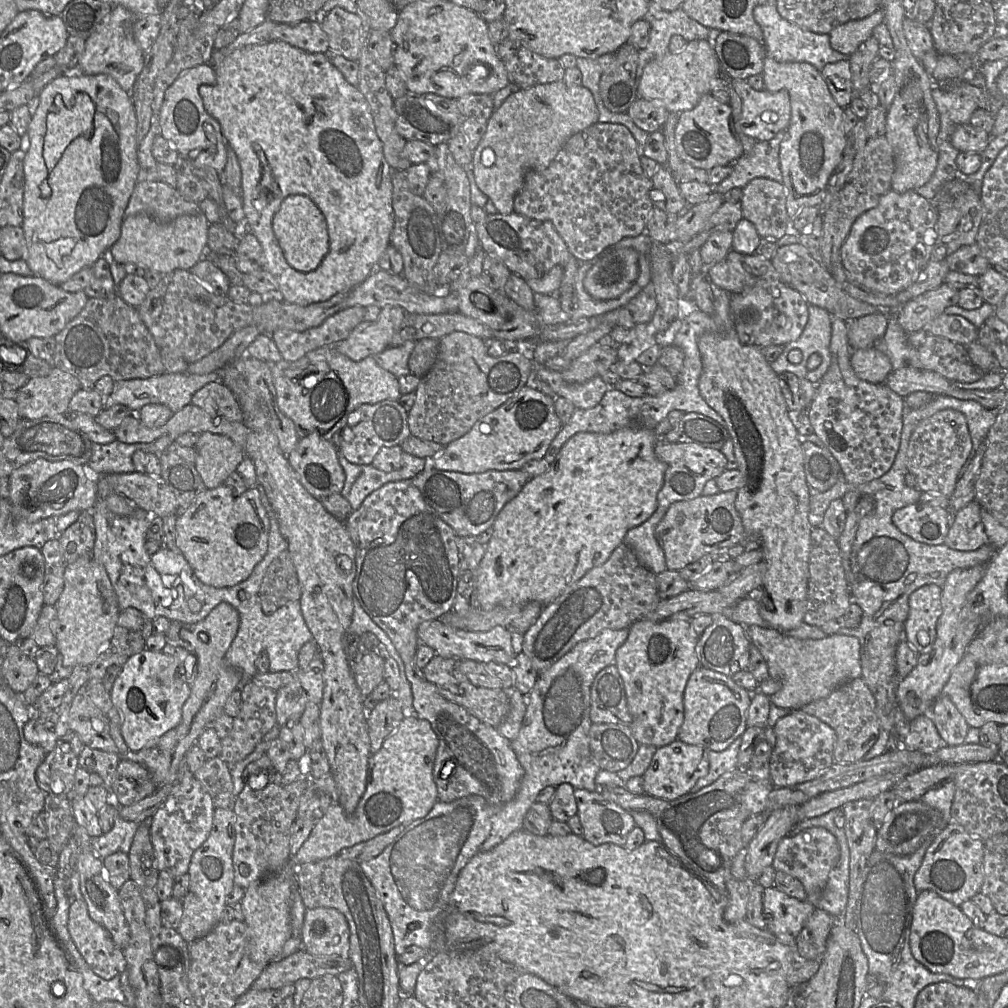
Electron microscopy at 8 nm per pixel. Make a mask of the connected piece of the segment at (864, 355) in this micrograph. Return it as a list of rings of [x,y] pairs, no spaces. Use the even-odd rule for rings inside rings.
[[[875,347],[853,350],[851,365],[857,377],[872,384],[884,384],[893,370],[888,356]]]

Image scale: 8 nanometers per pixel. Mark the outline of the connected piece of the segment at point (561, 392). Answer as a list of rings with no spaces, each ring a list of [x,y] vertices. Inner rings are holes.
[[[535,365],[535,373],[557,396],[566,398],[578,409],[595,407],[605,392],[613,387],[608,386],[601,376],[595,376],[581,384],[569,384],[563,380],[561,372],[547,369],[543,365]]]

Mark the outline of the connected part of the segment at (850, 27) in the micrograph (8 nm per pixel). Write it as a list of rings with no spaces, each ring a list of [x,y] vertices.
[[[879,8],[866,18],[851,20],[838,25],[829,33],[830,45],[842,54],[851,55],[872,36],[873,29],[883,20],[884,12]]]

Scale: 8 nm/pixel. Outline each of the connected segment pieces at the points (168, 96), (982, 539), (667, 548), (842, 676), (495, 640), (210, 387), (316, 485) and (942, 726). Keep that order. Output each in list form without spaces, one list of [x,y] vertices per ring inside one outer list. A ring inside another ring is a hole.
[[[209,63],[184,70],[165,91],[158,119],[161,135],[175,147],[179,156],[190,159],[197,167],[210,167],[221,173],[227,163],[227,144],[220,124],[205,110],[199,94],[201,85],[215,82],[214,67]]]
[[[975,500],[959,509],[951,520],[945,545],[958,551],[975,551],[988,544],[981,519],[981,505]]]
[[[737,490],[700,495],[692,500],[674,502],[655,529],[655,537],[664,551],[667,570],[679,571],[705,555],[742,543],[746,536],[735,508]]]
[[[757,625],[746,627],[749,641],[758,648],[764,657],[769,676],[782,685],[781,689],[770,696],[773,705],[785,709],[801,709],[803,706],[828,697],[834,690],[848,681],[861,677],[860,643],[854,636],[835,633],[822,639],[799,639],[773,628]]]
[[[440,619],[422,622],[417,629],[420,644],[425,644],[443,658],[456,660],[473,660],[481,663],[497,662],[511,665],[515,659],[511,633],[501,626],[496,626],[486,632],[471,632],[453,628]]]
[[[221,381],[211,382],[192,396],[191,404],[196,405],[212,417],[242,422],[243,411],[232,393]]]
[[[316,433],[299,439],[287,456],[302,486],[316,499],[341,493],[345,472],[338,460],[338,449]]]
[[[939,696],[929,715],[946,745],[957,746],[965,743],[970,726],[949,697]]]

